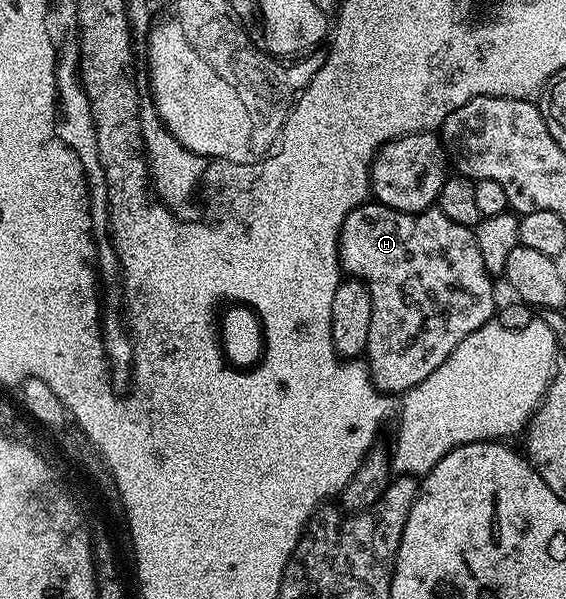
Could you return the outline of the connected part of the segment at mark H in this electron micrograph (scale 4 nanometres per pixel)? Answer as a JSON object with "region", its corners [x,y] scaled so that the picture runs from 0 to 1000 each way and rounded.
{"region":[[[650,336],[624,349],[617,362],[602,376],[599,391],[599,444],[618,464],[634,466],[648,477],[659,503],[659,536],[652,536],[652,569],[645,588],[645,604],[648,618],[655,623],[655,634],[666,651],[693,663],[710,661],[714,653],[730,649],[751,636],[751,629],[770,624],[776,614],[788,608],[793,589],[829,563],[843,549],[850,549],[859,539],[869,538],[878,526],[878,504],[875,506],[875,479],[871,462],[857,449],[857,436],[850,436],[850,416],[843,416],[843,396],[834,381],[822,376],[807,376],[807,369],[786,362],[774,349],[756,349],[739,356],[723,352],[703,352],[693,346],[684,346],[668,336]]]}

